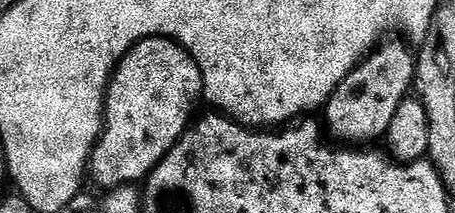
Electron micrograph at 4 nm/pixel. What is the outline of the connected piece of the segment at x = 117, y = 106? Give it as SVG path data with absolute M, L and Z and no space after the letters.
M145 38L144 41L136 43L134 47L126 53L126 57L115 66L114 72L110 76L110 87L106 90L106 100L104 103L102 135L98 137L98 142L94 145L93 156L90 158L89 177L91 179L95 178L95 180L102 185L102 188L113 188L115 186L128 186L141 183L156 169L160 164L160 160L164 160L164 156L168 156L168 152L172 152L172 148L184 136L184 132L190 129L192 119L195 117L194 105L196 105L198 101L201 103L203 98L204 87L202 85L202 73L200 72L200 68L196 64L196 60L192 60L190 53L186 51L181 44L172 41L170 38Z

